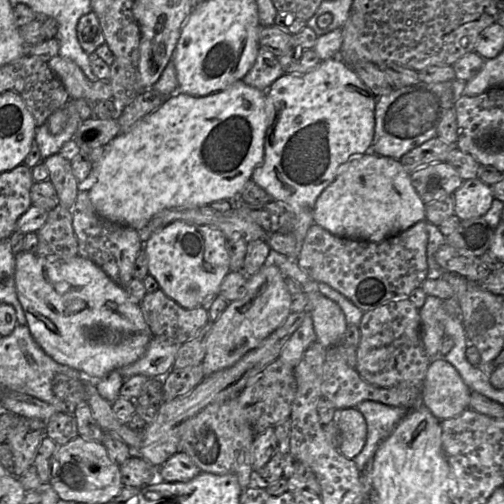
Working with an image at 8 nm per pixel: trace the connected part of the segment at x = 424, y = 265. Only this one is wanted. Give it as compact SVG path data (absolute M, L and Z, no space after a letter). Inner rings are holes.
M421 220L381 242L342 238L313 224L302 243L297 263L314 281L326 283L353 302L363 312L373 310L384 303L400 297L408 297L428 277L428 221Z

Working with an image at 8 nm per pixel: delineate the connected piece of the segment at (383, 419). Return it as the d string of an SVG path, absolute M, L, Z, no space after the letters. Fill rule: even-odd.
M371 400L359 403L356 408L363 414L367 423L365 445L362 451L353 458L357 468L363 471L373 460L381 442L391 434L411 409L388 406Z

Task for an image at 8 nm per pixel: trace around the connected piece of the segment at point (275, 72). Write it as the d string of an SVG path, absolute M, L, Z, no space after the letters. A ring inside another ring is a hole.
M260 46L252 68L242 78L242 81L256 89L267 91L270 85L284 74L278 58Z

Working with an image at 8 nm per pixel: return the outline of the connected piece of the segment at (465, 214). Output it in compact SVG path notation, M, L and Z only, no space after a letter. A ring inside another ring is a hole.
M478 177L464 180L454 192L454 213L461 219L467 220L484 216L494 199L490 185Z

